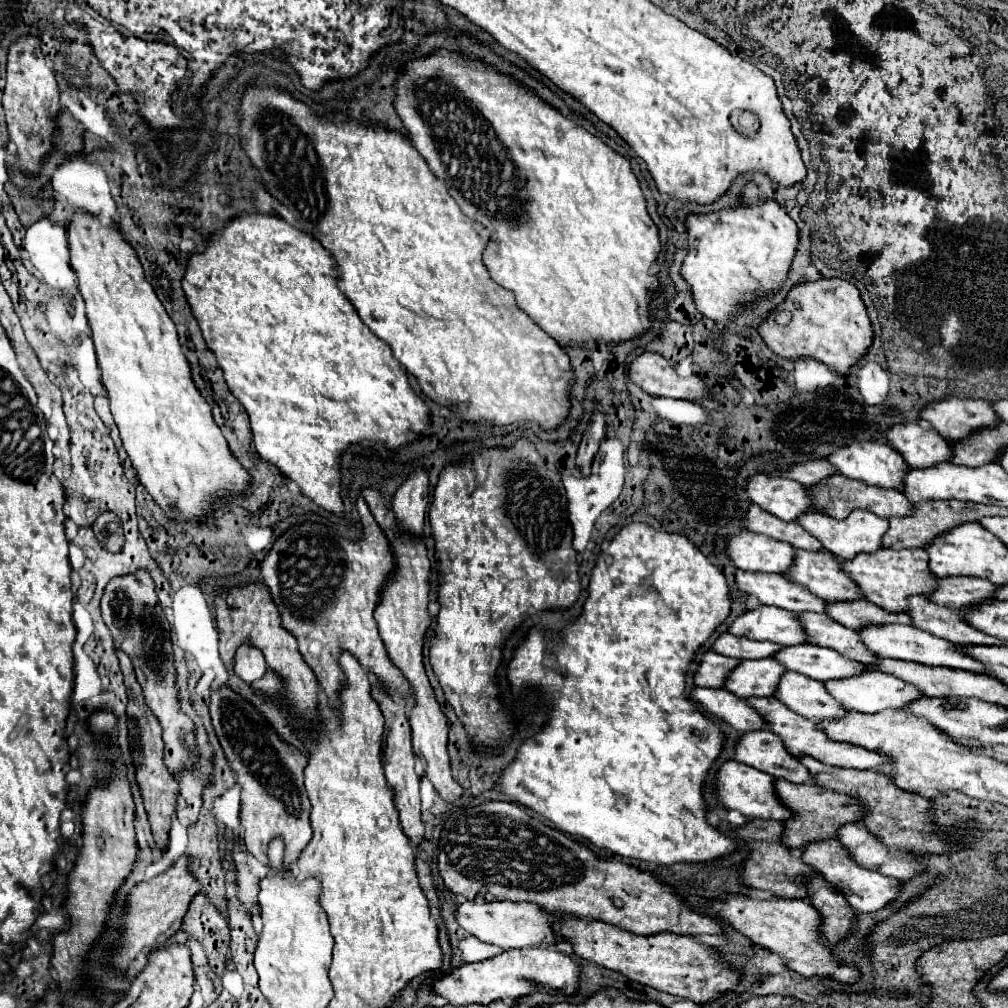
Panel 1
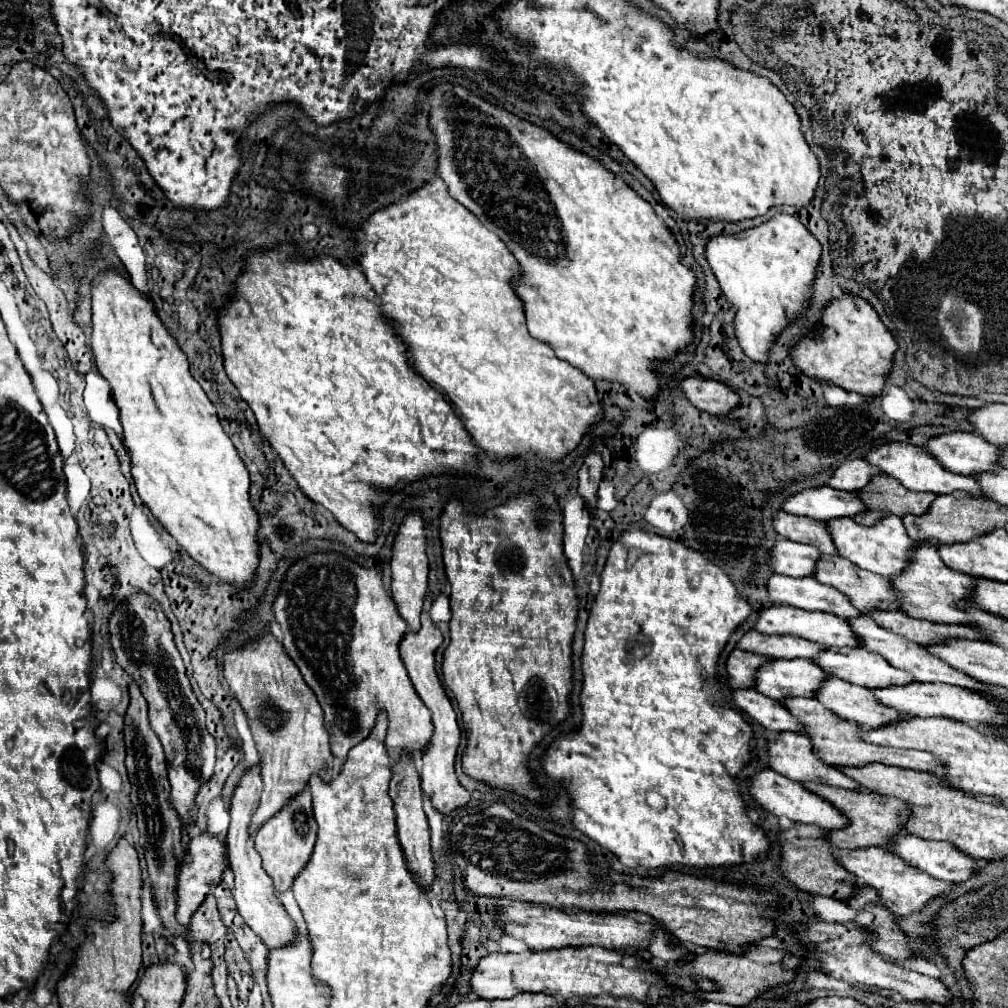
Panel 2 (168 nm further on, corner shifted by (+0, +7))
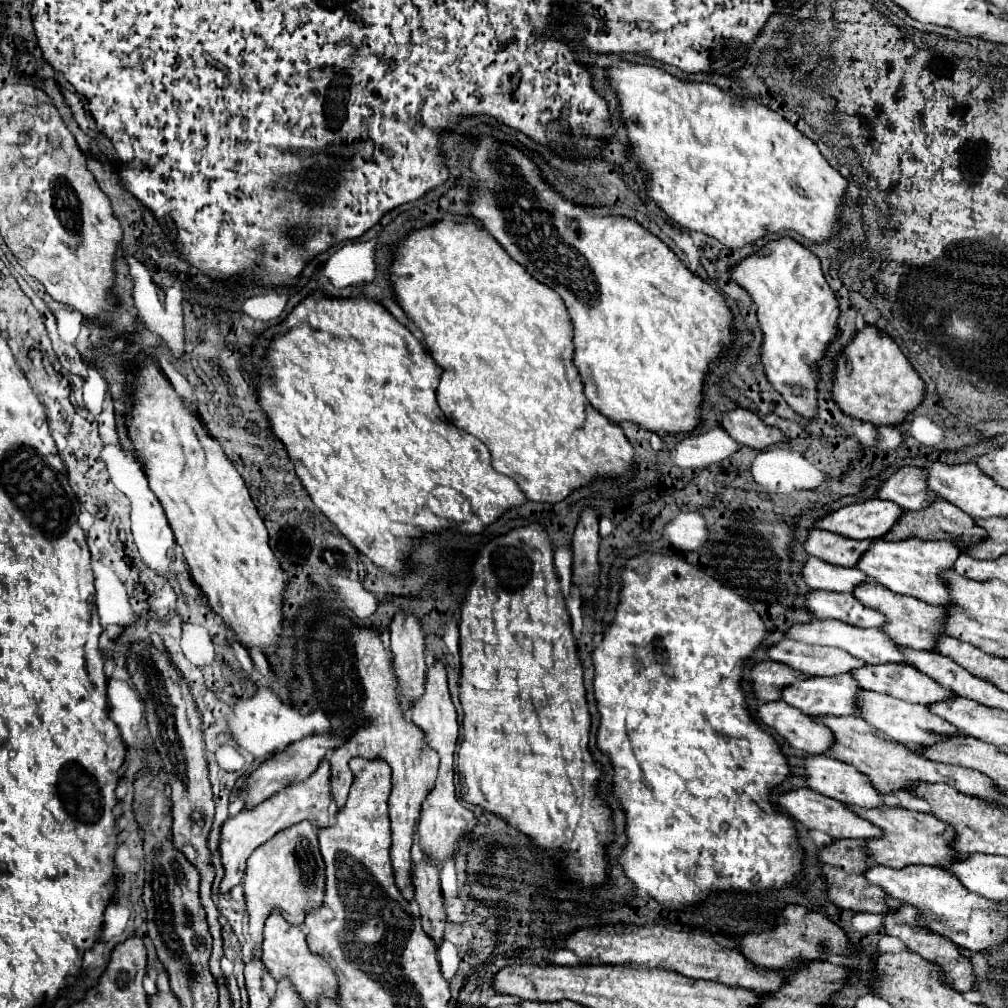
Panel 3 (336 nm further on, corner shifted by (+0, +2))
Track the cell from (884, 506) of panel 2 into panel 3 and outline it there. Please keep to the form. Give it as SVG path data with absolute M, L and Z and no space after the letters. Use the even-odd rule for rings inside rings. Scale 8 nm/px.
M936 498L930 506L922 508L922 510L906 510L900 518L900 522L896 522L896 526L892 526L892 530L888 534L884 534L886 540L902 540L902 538L910 538L910 536L918 536L922 540L940 540L944 538L944 534L950 532L950 538L952 540L958 540L962 544L974 544L974 542L980 542L986 532L976 526L976 522L964 514L960 508L956 508L954 504L950 504L948 500L942 500L942 498Z

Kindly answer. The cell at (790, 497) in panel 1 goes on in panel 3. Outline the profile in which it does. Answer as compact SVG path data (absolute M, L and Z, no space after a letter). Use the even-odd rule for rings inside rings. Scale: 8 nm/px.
M862 500L828 512L814 520L816 528L824 528L848 538L866 540L884 536L900 518L902 508L890 500Z

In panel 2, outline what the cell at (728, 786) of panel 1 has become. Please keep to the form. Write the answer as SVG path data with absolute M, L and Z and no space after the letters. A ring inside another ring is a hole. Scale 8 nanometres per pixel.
M764 769L754 777L754 781L750 783L750 793L770 813L774 813L778 817L788 817L796 823L812 823L822 829L844 829L848 825L848 817L844 813L840 813L838 809L834 809L830 801L808 791L802 783L796 783L792 779L778 775L772 769Z

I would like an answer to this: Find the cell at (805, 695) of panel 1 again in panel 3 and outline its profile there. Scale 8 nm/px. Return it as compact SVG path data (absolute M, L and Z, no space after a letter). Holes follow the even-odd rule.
M864 690L864 698L860 698L860 714L858 716L864 718L870 726L876 726L876 730L888 734L892 740L908 746L910 750L916 750L920 746L932 746L932 744L936 744L938 736L960 734L960 730L956 730L956 726L942 720L940 716L930 714L926 706L910 704L904 700L896 700L896 698L876 694L876 692L866 692L866 690Z

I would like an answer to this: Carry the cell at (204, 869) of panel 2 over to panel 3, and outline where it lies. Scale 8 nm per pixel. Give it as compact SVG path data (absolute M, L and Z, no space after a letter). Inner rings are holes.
M324 758L316 772L312 772L306 780L290 784L284 790L272 794L272 798L264 800L260 806L242 810L238 816L228 818L222 824L220 830L220 854L222 854L222 866L224 866L224 878L220 882L220 892L226 894L230 892L236 884L240 884L242 874L246 870L246 860L248 856L264 844L268 838L278 834L284 828L290 828L292 824L298 824L302 820L310 820L316 828L328 826L328 806L330 806L332 794L330 794L330 762Z

